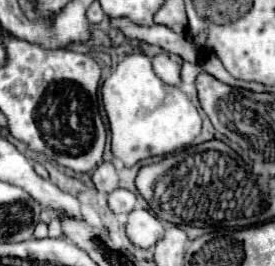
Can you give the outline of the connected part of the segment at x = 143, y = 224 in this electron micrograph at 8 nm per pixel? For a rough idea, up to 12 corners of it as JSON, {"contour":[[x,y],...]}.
{"contour":[[133,210],[127,236],[139,248],[153,248],[163,224],[149,210]]}

